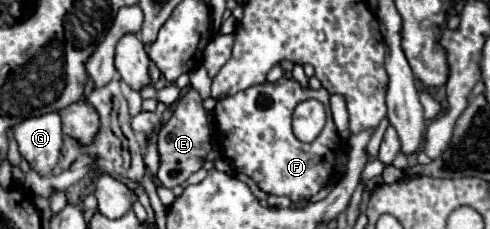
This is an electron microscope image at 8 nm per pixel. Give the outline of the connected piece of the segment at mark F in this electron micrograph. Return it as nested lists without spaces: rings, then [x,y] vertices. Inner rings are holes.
[[[279,78],[273,84],[263,82],[243,92],[237,92],[235,96],[217,100],[215,122],[223,138],[221,140],[223,154],[231,160],[231,164],[239,172],[255,180],[257,186],[265,190],[267,194],[287,196],[293,202],[299,202],[303,198],[315,196],[331,178],[331,172],[335,168],[333,150],[339,144],[339,134],[335,130],[335,124],[329,112],[329,92],[325,88],[319,88],[319,90],[301,88],[301,84],[295,78]],[[307,98],[323,100],[327,108],[327,124],[323,128],[323,134],[319,134],[319,138],[311,144],[299,142],[291,130],[291,114],[295,110],[295,104]],[[265,132],[271,136],[265,138]]]

